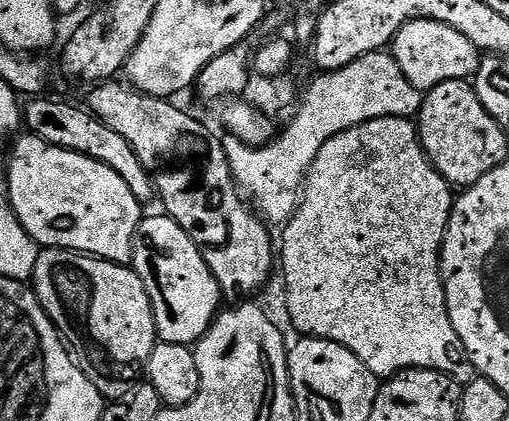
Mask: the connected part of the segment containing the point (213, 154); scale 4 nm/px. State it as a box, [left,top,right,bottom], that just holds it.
[88,80,275,300]

